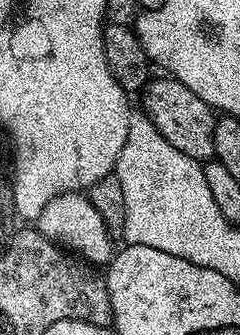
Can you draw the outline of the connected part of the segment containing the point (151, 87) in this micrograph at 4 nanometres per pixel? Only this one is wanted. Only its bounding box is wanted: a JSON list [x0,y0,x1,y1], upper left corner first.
[140,77,215,161]

